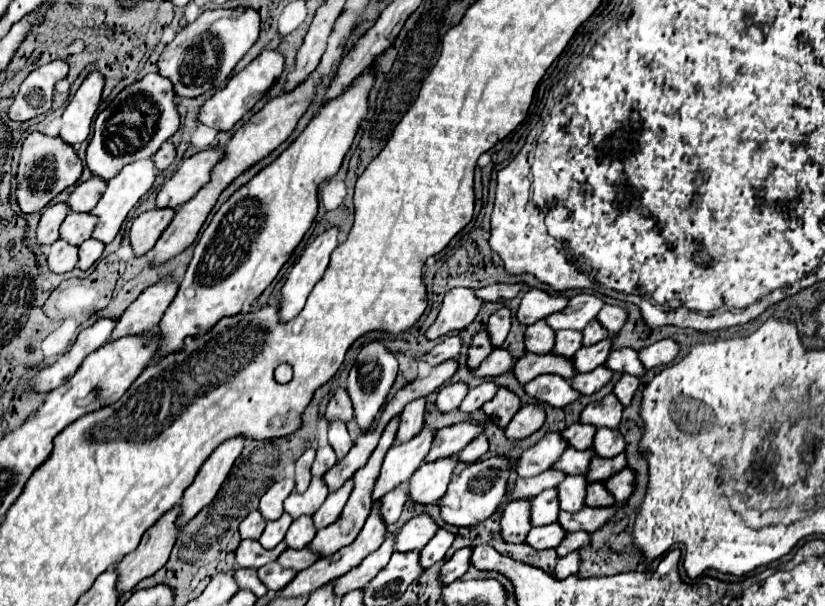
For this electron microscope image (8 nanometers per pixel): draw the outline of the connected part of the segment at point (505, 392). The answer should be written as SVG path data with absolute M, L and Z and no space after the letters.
M500 387L498 393L488 403L484 403L482 409L488 417L494 417L500 427L506 427L520 407L522 407L520 397L508 387Z

